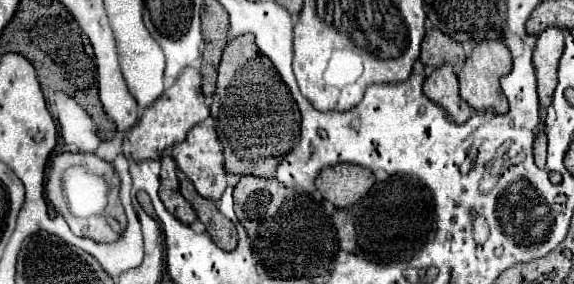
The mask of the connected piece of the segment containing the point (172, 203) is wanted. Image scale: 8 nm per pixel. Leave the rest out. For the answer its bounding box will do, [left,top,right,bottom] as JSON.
[159,155,197,225]

